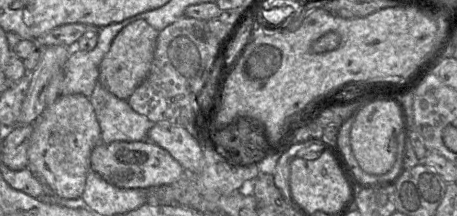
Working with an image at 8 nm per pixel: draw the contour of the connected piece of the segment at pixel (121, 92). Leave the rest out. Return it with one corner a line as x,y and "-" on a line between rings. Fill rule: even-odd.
145,20
124,27
99,65
98,83
117,98
127,100
150,72
159,33

